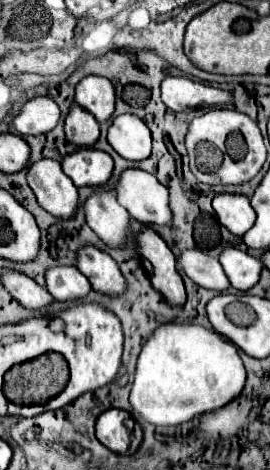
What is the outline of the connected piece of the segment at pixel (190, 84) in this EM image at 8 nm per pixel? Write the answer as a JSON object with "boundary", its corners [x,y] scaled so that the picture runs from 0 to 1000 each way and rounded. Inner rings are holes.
{"boundary":[[[611,164],[596,177],[596,206],[633,236],[796,228],[863,215],[848,194],[707,172],[693,164]]]}

